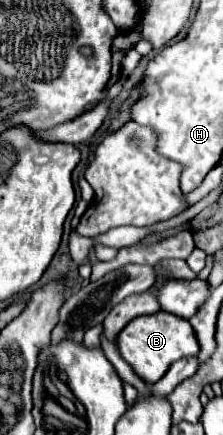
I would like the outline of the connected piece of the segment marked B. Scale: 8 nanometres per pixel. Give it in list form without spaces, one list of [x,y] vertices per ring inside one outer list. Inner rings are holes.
[[[164,311],[136,317],[134,321],[130,321],[128,327],[124,327],[116,343],[118,343],[120,355],[150,385],[156,383],[174,361],[184,359],[184,357],[198,357],[200,353],[200,343],[196,339],[196,331],[192,329],[192,325],[186,319],[172,313],[164,313]]]

